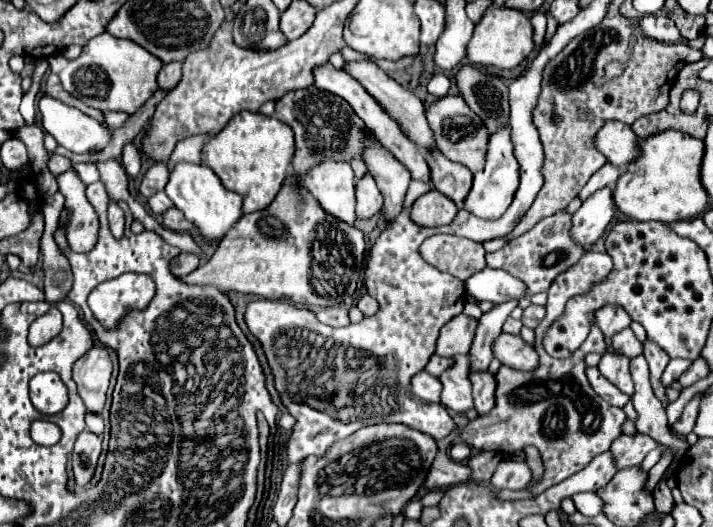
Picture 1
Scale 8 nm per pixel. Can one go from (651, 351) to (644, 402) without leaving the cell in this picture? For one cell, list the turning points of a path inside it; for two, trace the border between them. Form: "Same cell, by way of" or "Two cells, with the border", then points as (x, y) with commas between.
Two cells, with the border (643, 353), (650, 370), (652, 391), (655, 391), (655, 396), (666, 407)

